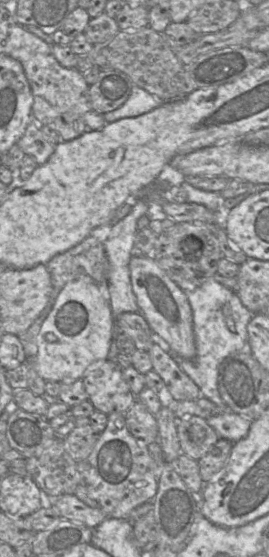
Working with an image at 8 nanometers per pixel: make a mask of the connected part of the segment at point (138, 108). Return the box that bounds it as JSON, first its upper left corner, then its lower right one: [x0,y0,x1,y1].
[103,84,163,123]

